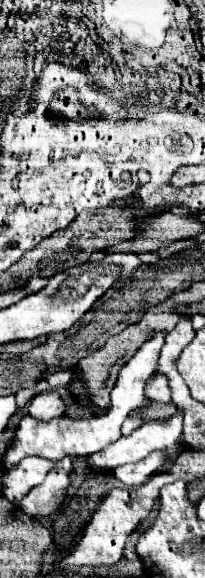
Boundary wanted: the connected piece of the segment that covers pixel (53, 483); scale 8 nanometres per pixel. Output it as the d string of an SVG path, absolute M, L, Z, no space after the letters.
M69 457L55 463L55 467L47 473L47 479L33 487L21 501L21 509L29 517L47 517L59 509L63 503L67 489L71 485L69 473L73 471L73 463Z

